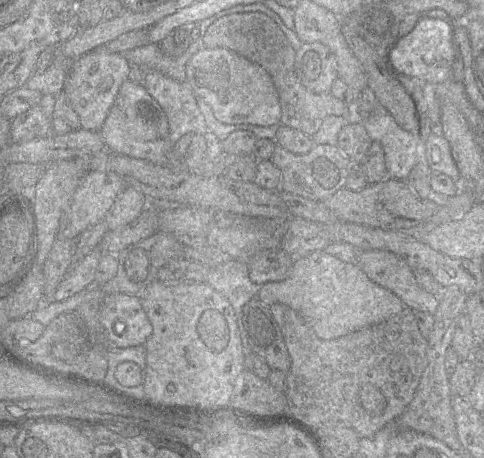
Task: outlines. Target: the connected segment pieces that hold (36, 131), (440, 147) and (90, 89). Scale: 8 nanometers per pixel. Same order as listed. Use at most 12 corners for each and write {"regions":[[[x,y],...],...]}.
{"regions":[[[40,105],[12,119],[12,142],[51,133],[51,118]],[[442,134],[425,139],[431,170],[460,177],[450,145]],[[120,53],[71,62],[64,92],[83,129],[100,131],[128,79]]]}

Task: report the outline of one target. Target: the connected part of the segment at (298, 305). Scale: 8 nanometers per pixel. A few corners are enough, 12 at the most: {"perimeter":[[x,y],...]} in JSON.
{"perimeter":[[324,250],[263,284],[323,340],[405,308],[357,265]]}

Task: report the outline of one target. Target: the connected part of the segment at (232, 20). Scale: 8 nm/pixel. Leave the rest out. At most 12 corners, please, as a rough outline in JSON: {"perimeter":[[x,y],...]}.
{"perimeter":[[261,12],[214,21],[204,48],[268,70],[282,123],[311,133],[348,104],[305,87],[296,52]]}

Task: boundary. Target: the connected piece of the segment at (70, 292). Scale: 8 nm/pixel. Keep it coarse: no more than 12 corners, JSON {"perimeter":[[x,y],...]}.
{"perimeter":[[92,251],[55,293],[66,300],[93,283],[103,252]]}

